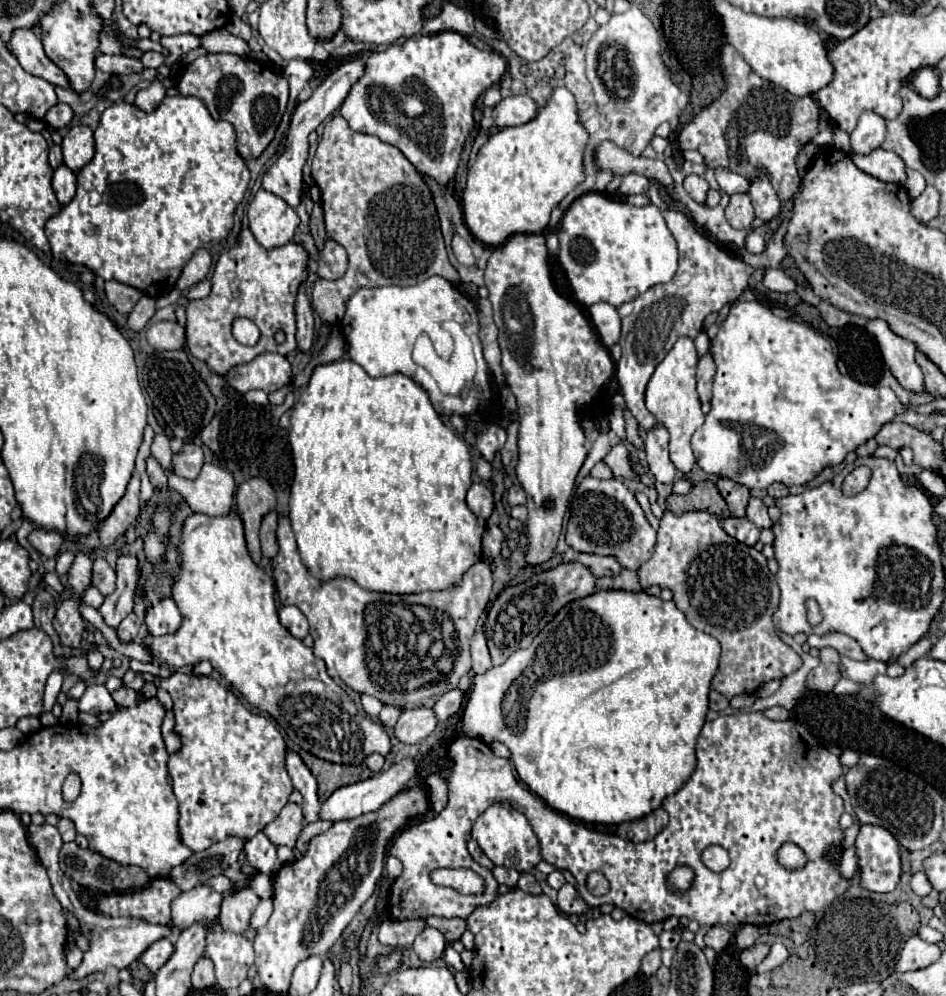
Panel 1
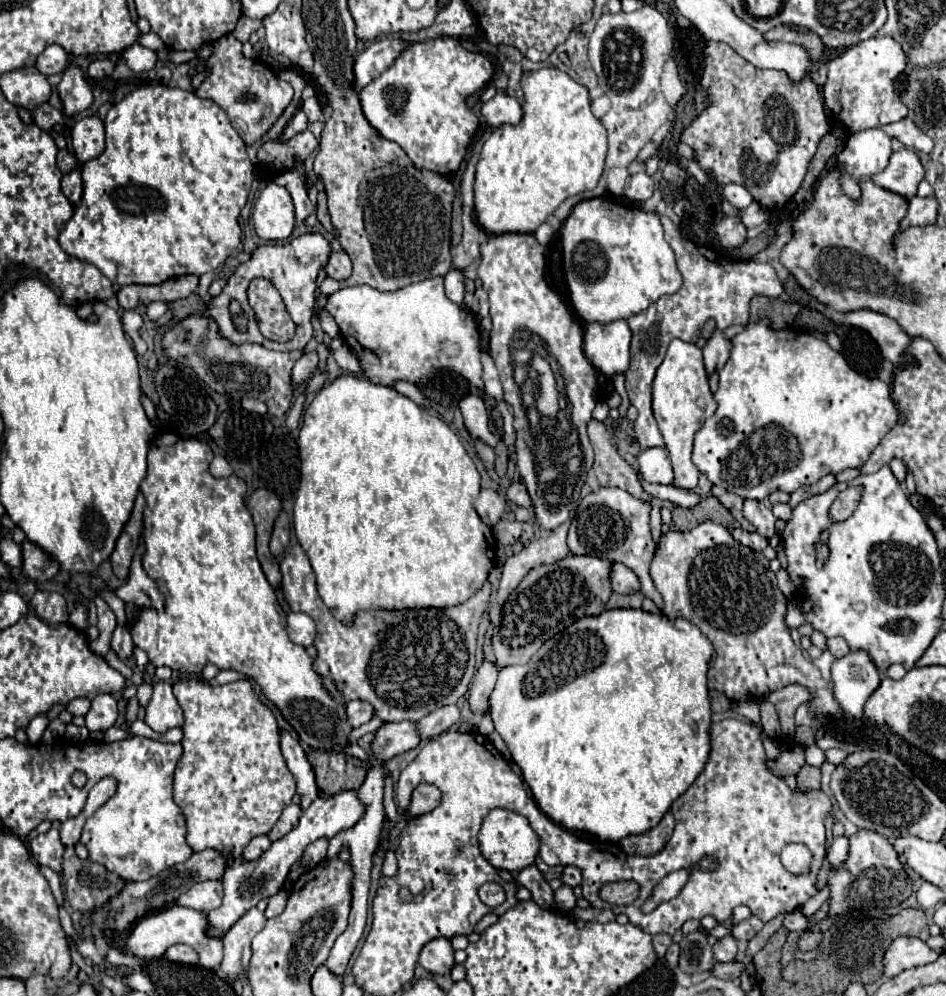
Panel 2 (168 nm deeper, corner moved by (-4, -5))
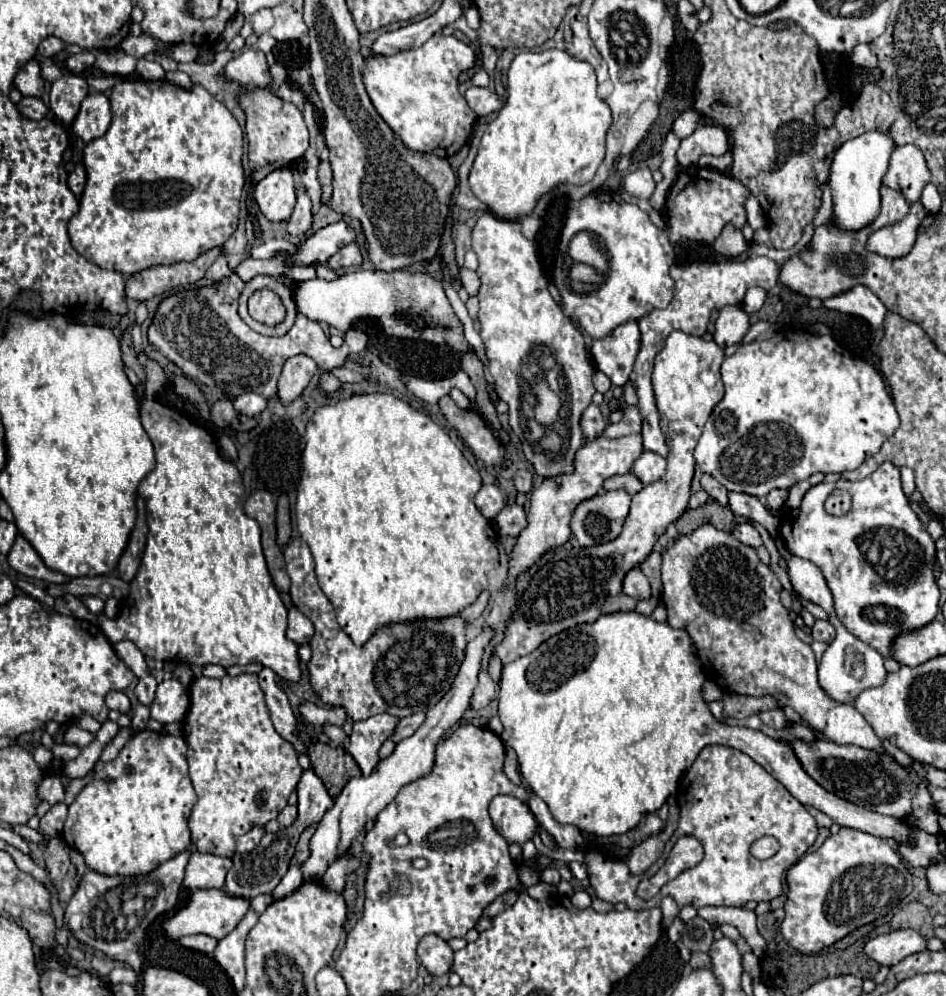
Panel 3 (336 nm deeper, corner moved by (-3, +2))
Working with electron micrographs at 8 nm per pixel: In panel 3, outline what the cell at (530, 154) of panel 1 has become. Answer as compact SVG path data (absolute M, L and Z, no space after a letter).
M549 48L543 52L519 52L507 70L507 100L497 118L489 122L477 158L473 162L469 184L473 194L489 206L499 218L521 218L531 214L539 194L559 182L587 184L605 156L605 134L611 126L611 110L597 96L597 76L589 62L575 58L567 50Z

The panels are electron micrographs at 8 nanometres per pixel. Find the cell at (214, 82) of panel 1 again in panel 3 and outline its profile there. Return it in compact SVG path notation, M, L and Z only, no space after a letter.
M253 48L235 56L225 66L225 72L227 72L229 80L235 80L247 88L269 86L269 82L271 82L271 74L269 74L265 54L261 50L253 50Z

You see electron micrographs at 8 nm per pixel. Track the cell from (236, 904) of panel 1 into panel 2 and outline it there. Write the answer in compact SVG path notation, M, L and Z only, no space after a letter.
M252 907L244 913L224 935L224 959L222 959L222 973L226 977L238 975L252 957L252 939L260 933L266 925L266 917L262 911Z

